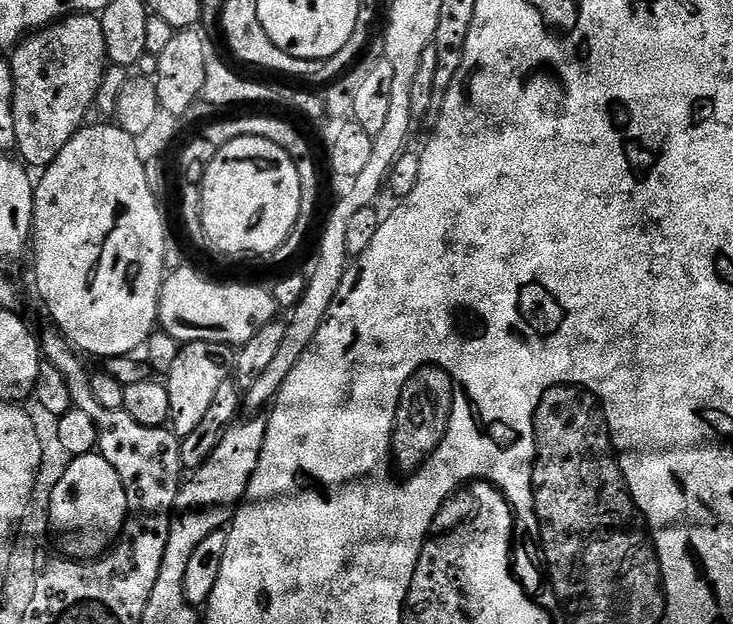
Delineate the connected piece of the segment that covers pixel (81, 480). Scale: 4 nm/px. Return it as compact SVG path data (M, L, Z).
M96 452L75 457L50 499L50 532L60 543L59 551L69 560L81 562L103 557L119 540L127 519L126 490L114 466Z

